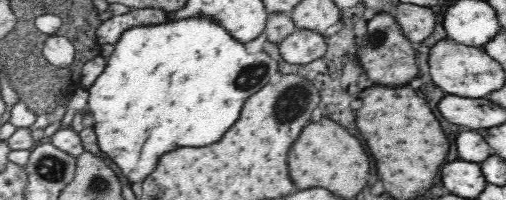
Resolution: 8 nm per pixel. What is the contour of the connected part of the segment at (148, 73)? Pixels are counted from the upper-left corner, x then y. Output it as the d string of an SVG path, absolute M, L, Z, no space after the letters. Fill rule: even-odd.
M193 17L192 19L183 19L171 21L160 25L137 25L136 27L126 30L119 40L114 44L115 50L106 59L105 70L94 80L91 88L88 88L88 112L93 115L95 123L93 130L97 137L97 146L103 157L109 158L119 167L123 176L127 177L130 183L142 182L149 176L154 168L158 165L159 159L171 150L181 148L183 146L201 148L201 146L209 146L217 140L221 140L221 136L237 122L241 108L253 93L256 93L260 88L269 84L269 80L278 72L277 61L267 53L261 51L257 54L249 54L245 50L243 43L235 41L217 21L211 21L209 17Z

